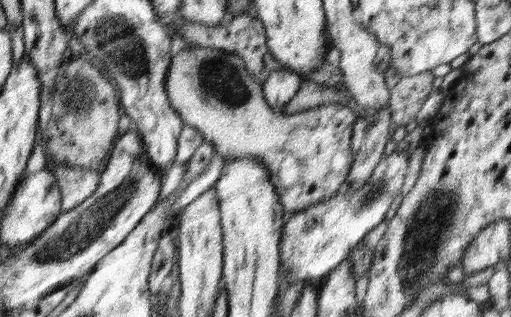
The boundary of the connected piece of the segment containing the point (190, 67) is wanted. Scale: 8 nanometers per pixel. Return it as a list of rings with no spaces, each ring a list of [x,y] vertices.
[[[184,44],[176,46],[170,55],[164,87],[172,109],[184,121],[184,126],[196,128],[203,139],[209,141],[226,160],[248,156],[260,160],[267,167],[270,183],[280,198],[284,217],[328,201],[337,195],[342,182],[347,179],[353,164],[351,137],[357,119],[346,105],[331,103],[293,115],[276,113],[268,107],[263,87],[256,82],[255,76],[248,74],[244,61],[237,54]]]

